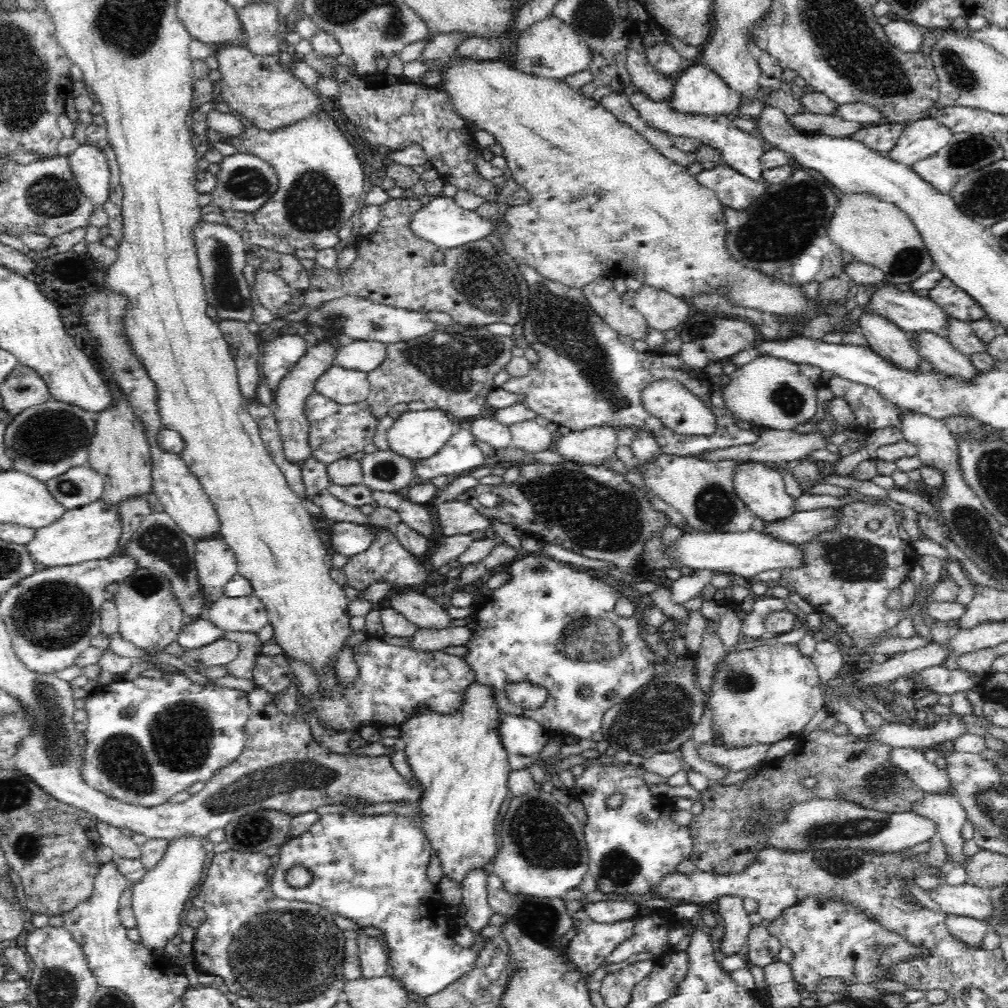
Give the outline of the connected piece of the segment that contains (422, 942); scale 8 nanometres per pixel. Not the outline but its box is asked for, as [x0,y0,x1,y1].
[270,809,478,998]

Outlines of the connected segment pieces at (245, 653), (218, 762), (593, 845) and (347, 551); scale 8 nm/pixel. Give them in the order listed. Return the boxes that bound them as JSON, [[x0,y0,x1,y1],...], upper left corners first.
[[222,631,261,677],[81,670,251,807],[569,759,692,895],[330,521,375,556]]

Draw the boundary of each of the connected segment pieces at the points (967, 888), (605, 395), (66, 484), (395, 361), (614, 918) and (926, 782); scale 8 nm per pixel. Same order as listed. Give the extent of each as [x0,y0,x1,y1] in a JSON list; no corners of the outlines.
[[926,882,992,920],[502,267,759,457],[48,465,104,510],[366,323,518,421],[583,900,642,924],[888,748,952,793]]

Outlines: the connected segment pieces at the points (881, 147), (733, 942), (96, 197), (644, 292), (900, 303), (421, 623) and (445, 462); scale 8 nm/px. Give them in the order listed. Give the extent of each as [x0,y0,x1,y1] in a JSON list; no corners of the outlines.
[[851,123,905,154],[716,896,753,956],[67,145,110,207],[633,286,693,330],[863,286,946,336],[388,590,452,630],[413,429,490,482]]

